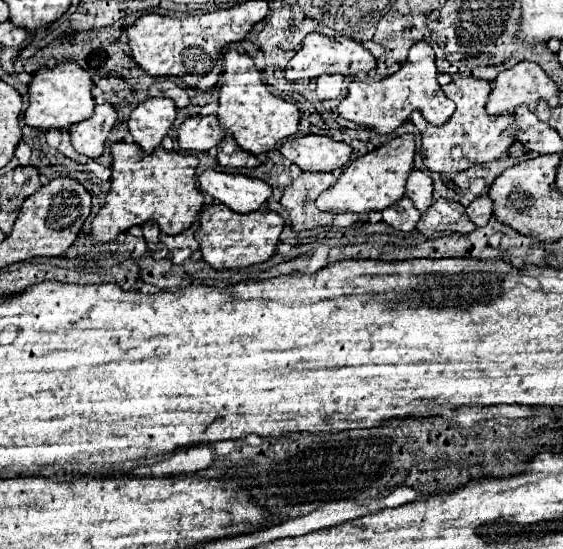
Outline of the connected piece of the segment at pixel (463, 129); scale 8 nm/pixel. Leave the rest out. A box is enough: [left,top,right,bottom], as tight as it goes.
[411,76,513,174]

